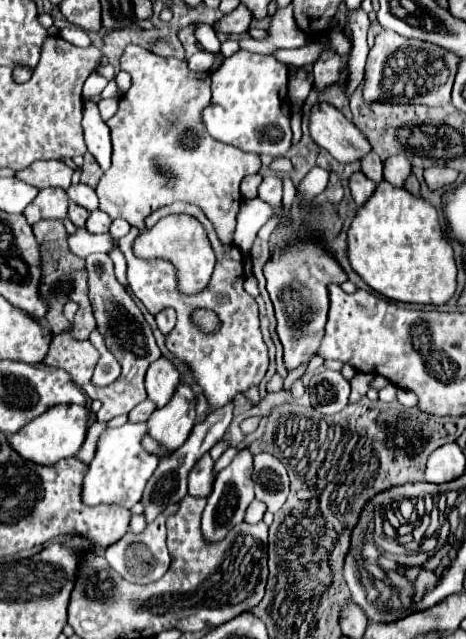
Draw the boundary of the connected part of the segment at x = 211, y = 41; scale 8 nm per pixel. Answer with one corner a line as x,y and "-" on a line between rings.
195,22
195,38
199,40
199,44
203,46
203,48
207,48
209,52
219,52
219,48
221,48
221,42
219,42
219,38
217,38
217,34
215,34
215,30
209,26
209,24
203,24
203,22

